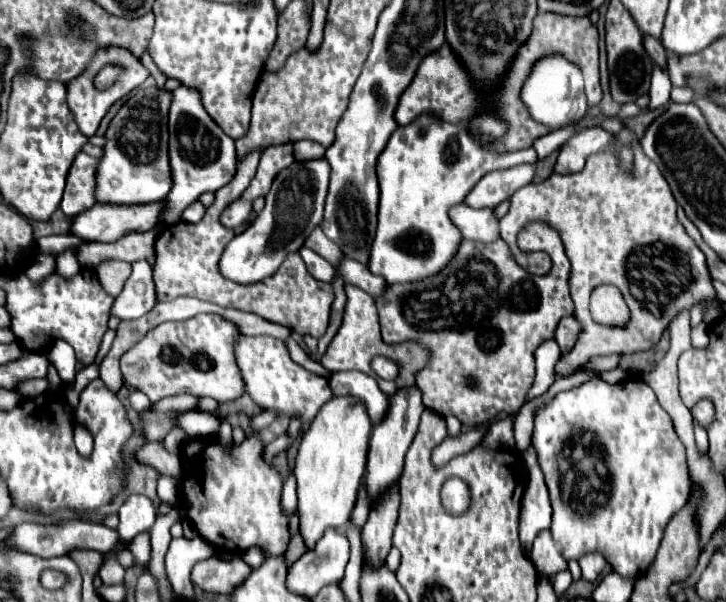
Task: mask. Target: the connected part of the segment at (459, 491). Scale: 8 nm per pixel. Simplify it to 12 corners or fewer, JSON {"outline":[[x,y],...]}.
{"outline":[[449,478],[441,502],[449,514],[463,514],[471,490],[461,478]]}

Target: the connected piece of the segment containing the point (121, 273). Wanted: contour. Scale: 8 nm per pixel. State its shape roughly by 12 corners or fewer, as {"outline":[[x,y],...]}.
{"outline":[[109,260],[97,266],[99,284],[117,296],[129,278],[131,264]]}

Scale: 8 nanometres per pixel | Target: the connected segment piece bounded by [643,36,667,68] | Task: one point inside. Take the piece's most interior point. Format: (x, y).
(652, 45)

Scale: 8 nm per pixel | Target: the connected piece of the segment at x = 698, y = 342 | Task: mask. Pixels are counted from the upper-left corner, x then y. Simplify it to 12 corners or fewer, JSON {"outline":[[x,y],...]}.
{"outline":[[699,324],[691,330],[695,348],[707,346],[707,328]]}

